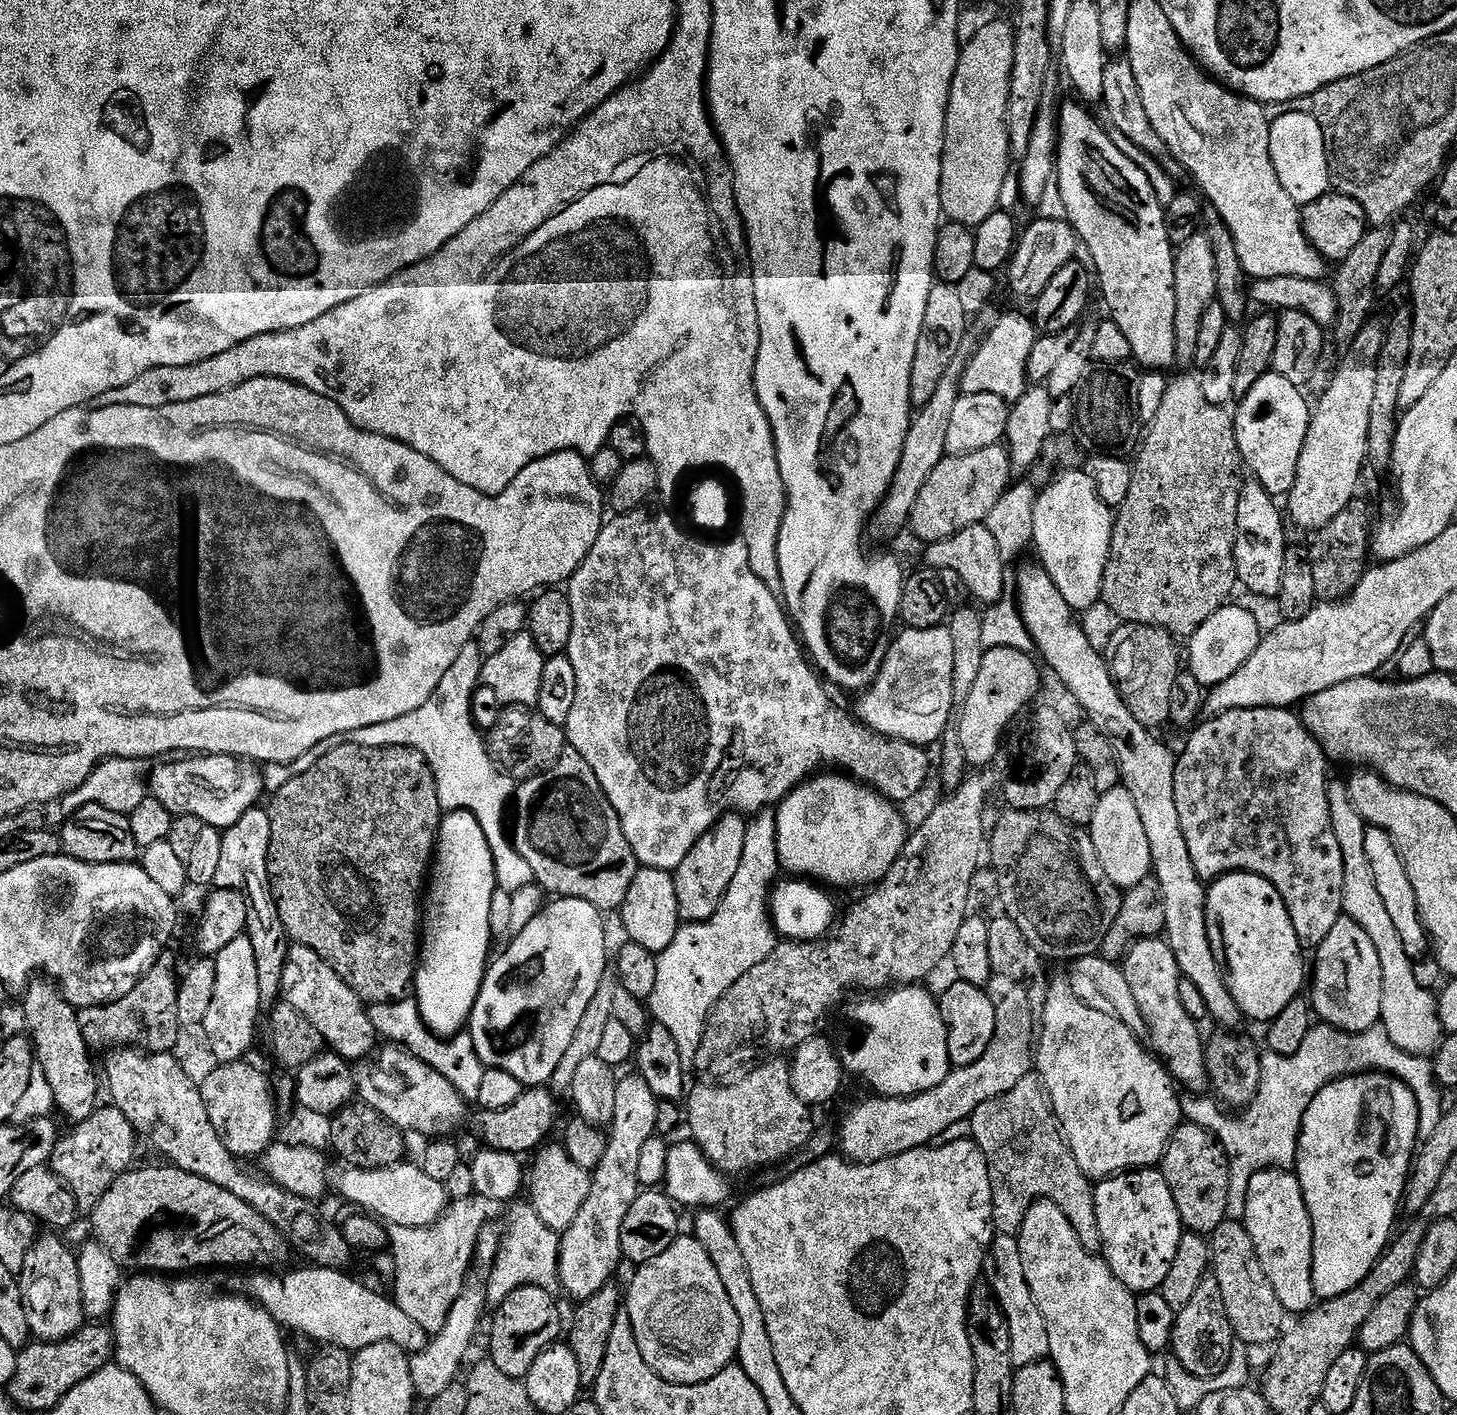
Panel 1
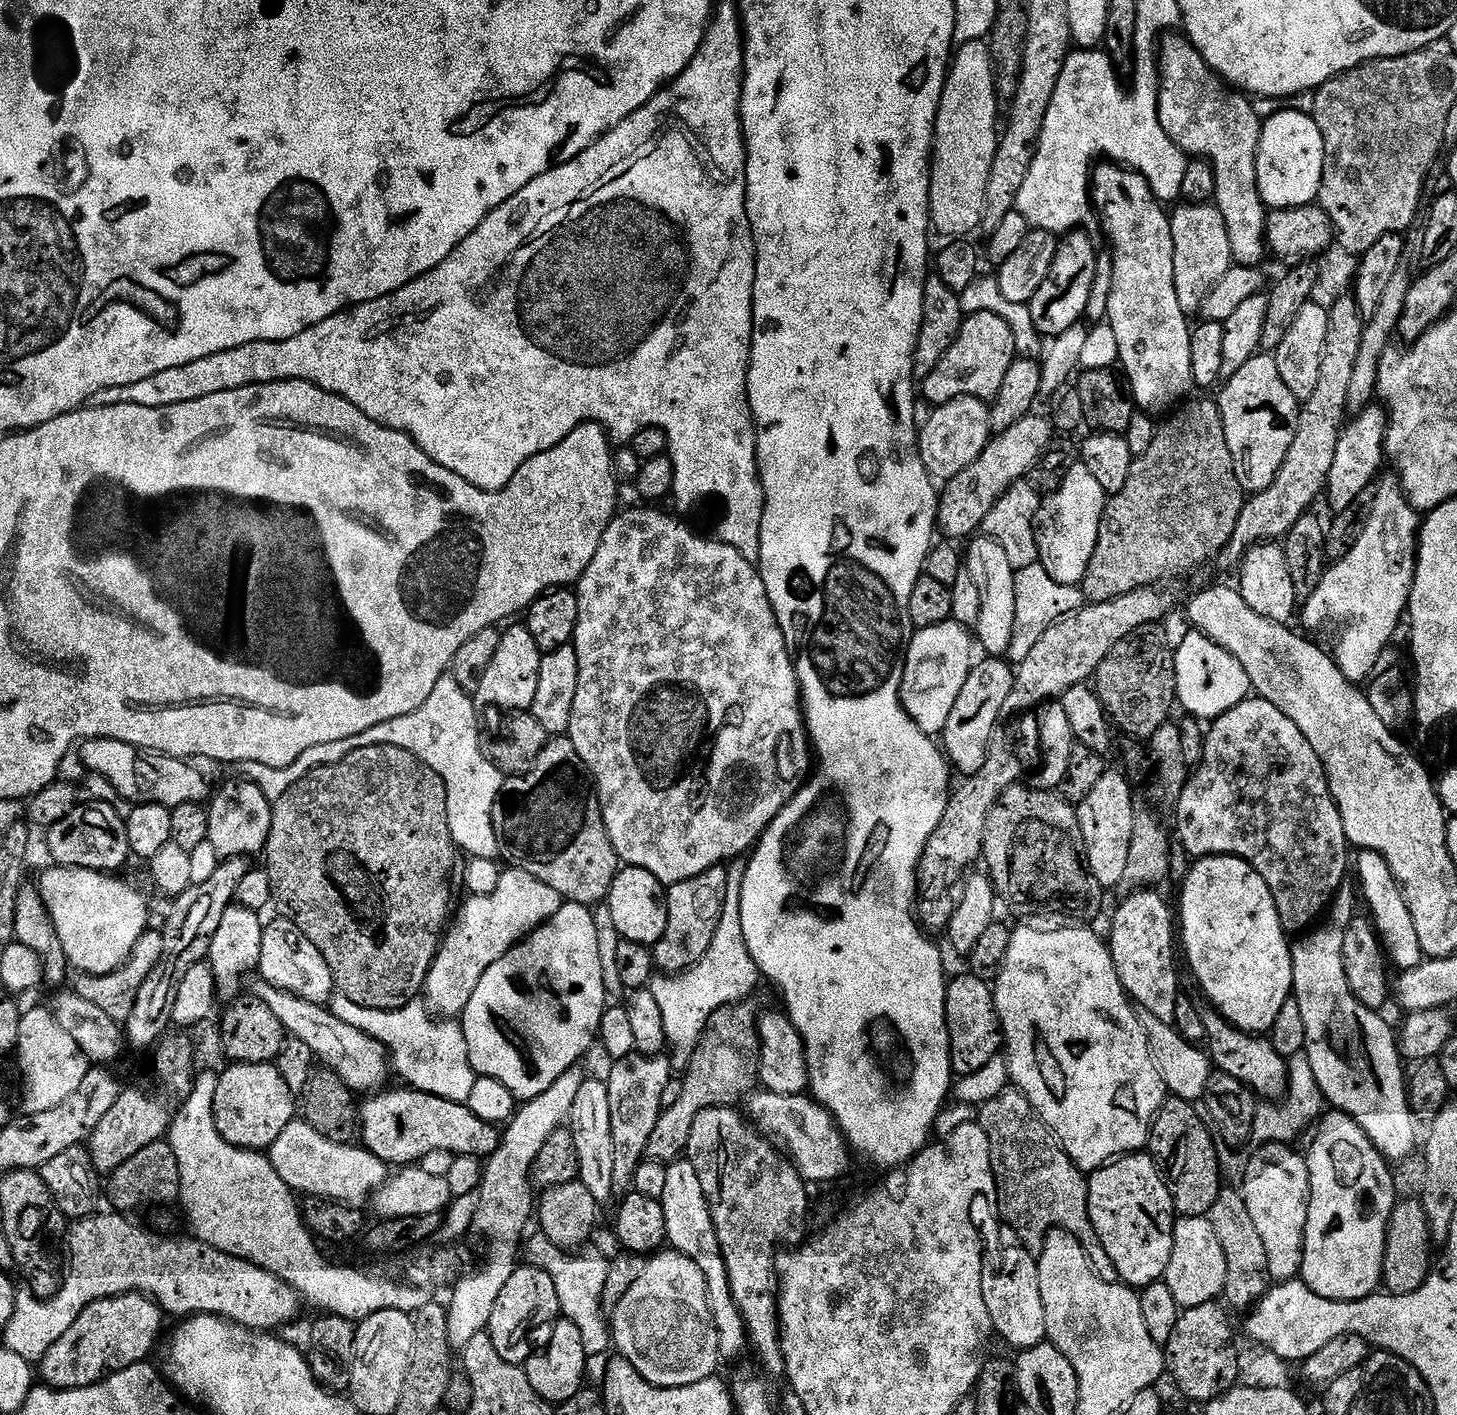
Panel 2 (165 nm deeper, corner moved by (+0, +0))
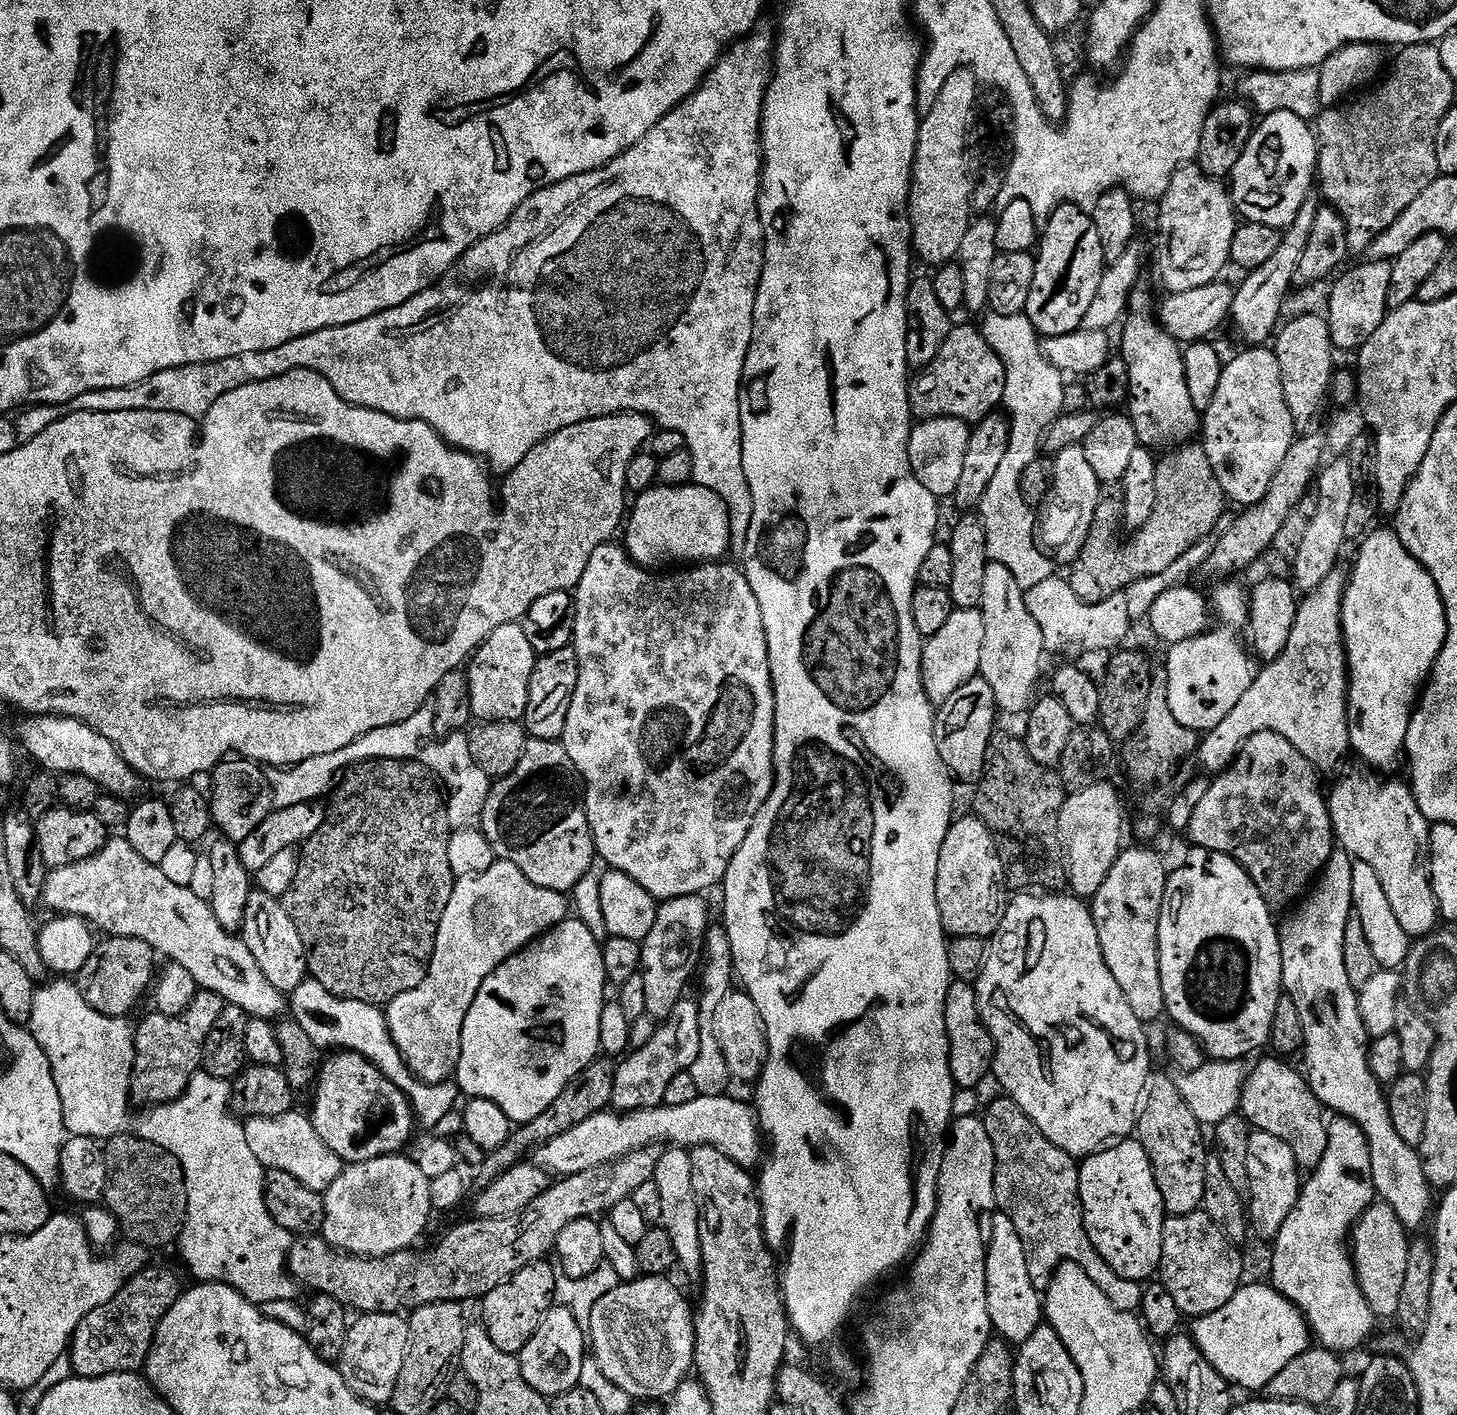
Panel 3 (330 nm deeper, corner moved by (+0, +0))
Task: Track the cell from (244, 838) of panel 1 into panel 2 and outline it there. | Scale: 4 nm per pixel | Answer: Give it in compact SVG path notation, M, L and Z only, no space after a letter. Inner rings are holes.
M236 780L233 784L224 784L215 789L208 809L208 841L221 858L229 856L247 856L255 858L268 846L268 835L272 825L273 801L266 798L259 783L248 780Z

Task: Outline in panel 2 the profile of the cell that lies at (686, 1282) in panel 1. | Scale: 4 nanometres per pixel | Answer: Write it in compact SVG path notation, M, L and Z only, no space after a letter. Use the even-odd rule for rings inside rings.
M661 1250L649 1259L646 1271L642 1273L642 1278L638 1278L638 1282L634 1282L634 1286L630 1286L630 1290L626 1290L626 1298L622 1298L622 1302L618 1302L618 1306L611 1309L610 1333L611 1343L615 1350L617 1348L620 1351L617 1353L623 1359L628 1360L630 1366L634 1366L634 1370L638 1370L638 1374L642 1374L642 1378L646 1378L646 1382L659 1388L685 1388L694 1382L702 1382L706 1377L713 1375L717 1371L715 1368L722 1364L720 1347L718 1346L718 1330L710 1310L710 1302L706 1294L706 1280L702 1278L702 1270L698 1270L698 1266L690 1258L686 1258L675 1250Z

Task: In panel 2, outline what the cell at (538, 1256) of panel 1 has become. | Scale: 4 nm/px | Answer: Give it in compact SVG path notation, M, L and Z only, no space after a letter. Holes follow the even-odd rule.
M538 1232L535 1235L529 1244L527 1241L524 1250L524 1255L526 1254L528 1258L527 1263L531 1267L546 1270L554 1280L555 1288L558 1290L561 1315L574 1322L574 1326L581 1331L582 1350L586 1350L590 1358L602 1355L612 1344L607 1319L605 1317L602 1319L604 1307L601 1302L602 1292L606 1286L609 1257L604 1256L600 1249L592 1248L593 1246L585 1247L579 1254L573 1254L556 1246L543 1233Z

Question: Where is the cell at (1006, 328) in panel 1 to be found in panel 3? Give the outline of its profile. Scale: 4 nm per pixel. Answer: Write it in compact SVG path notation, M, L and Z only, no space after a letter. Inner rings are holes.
M964 324L953 327L938 358L930 362L911 381L908 389L913 417L917 421L934 418L958 418L975 426L1001 407L1004 398L1004 363L986 342L979 327Z

